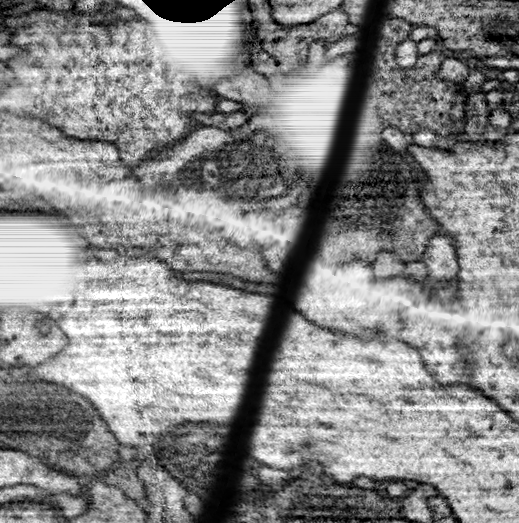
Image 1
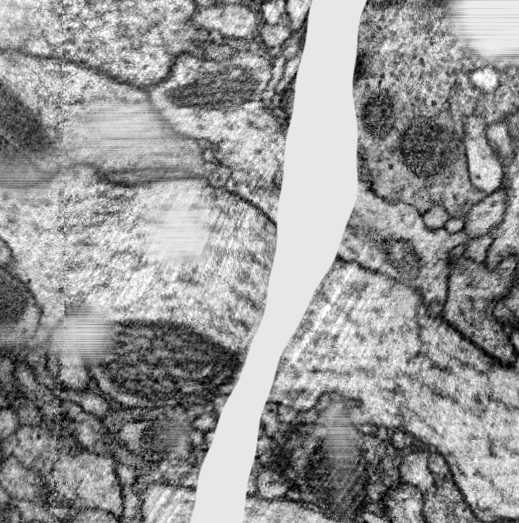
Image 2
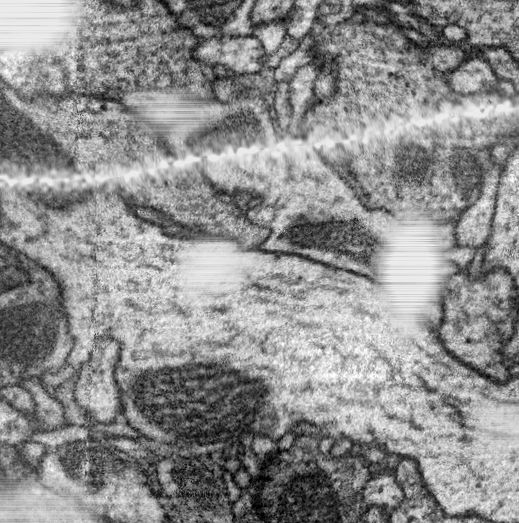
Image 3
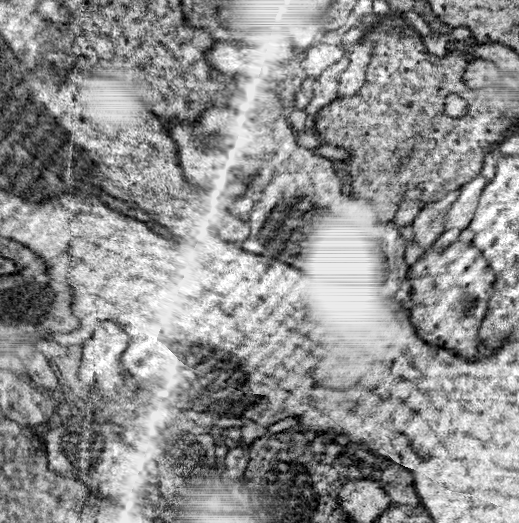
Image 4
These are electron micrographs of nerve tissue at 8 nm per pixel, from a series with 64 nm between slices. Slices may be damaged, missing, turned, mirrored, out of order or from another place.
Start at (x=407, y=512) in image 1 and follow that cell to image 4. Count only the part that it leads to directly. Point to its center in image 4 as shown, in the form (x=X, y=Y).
(x=363, y=498)

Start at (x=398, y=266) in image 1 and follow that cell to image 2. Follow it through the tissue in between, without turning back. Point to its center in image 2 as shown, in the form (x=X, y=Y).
(x=436, y=218)

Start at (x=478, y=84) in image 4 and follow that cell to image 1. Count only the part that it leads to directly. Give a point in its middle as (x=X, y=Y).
(x=453, y=70)

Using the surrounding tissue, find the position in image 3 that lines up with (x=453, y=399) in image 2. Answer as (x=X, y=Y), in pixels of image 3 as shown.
(x=438, y=412)

